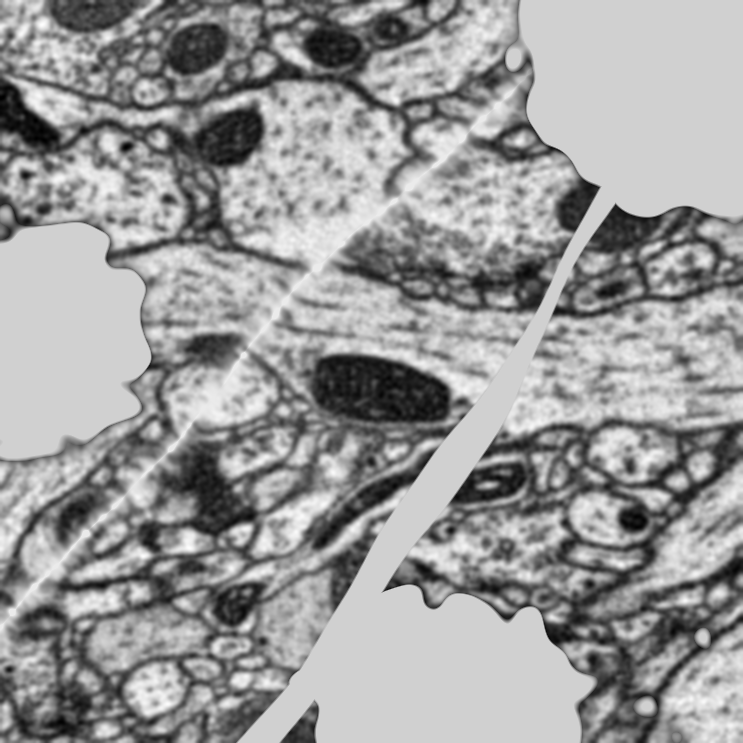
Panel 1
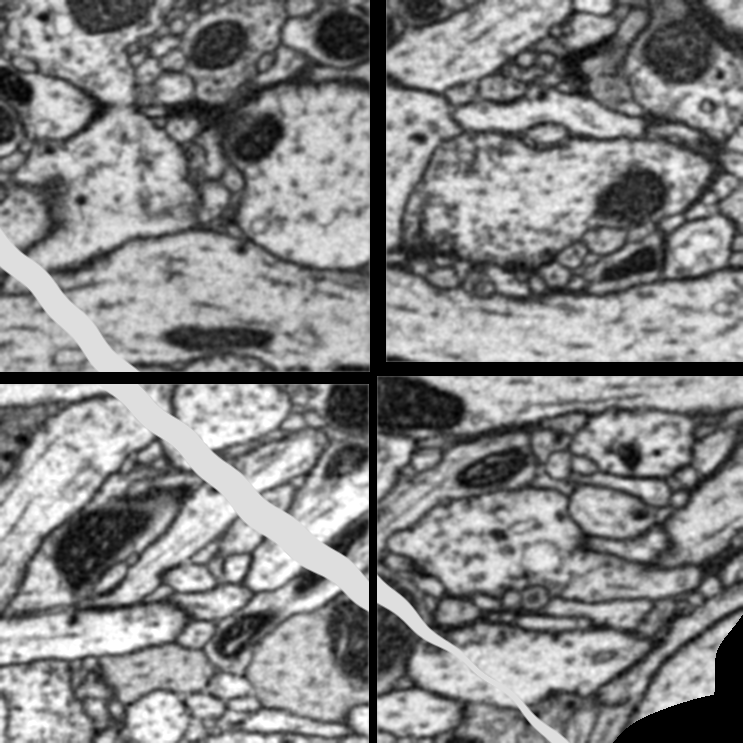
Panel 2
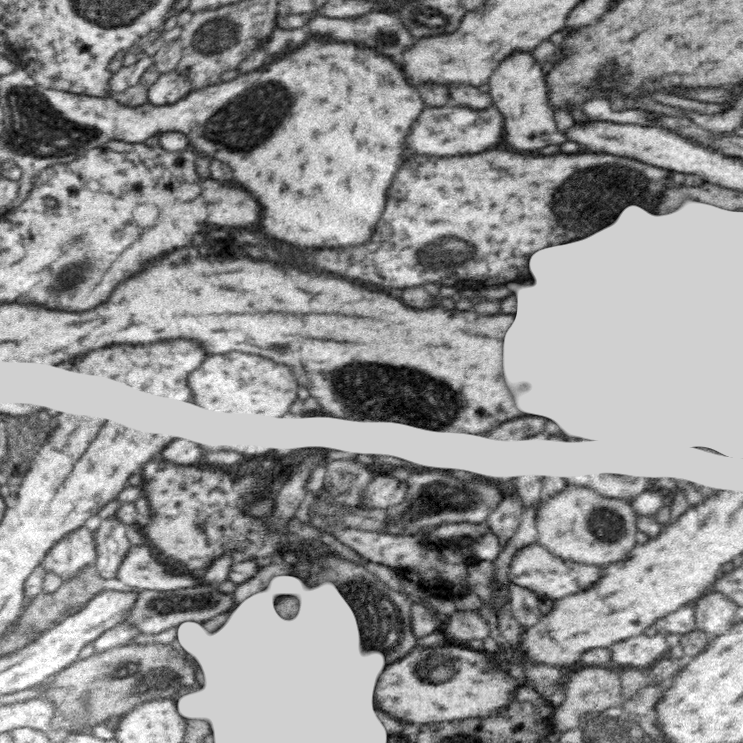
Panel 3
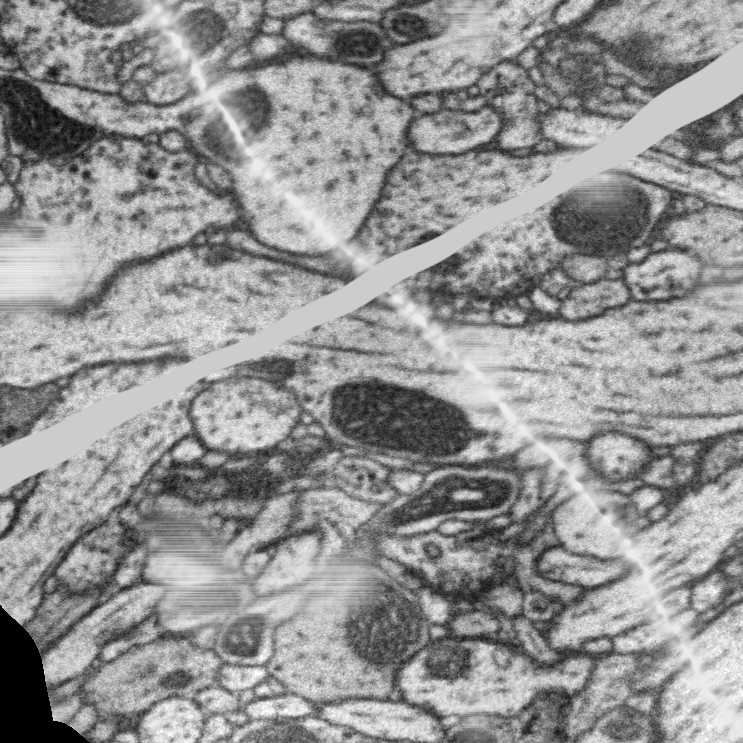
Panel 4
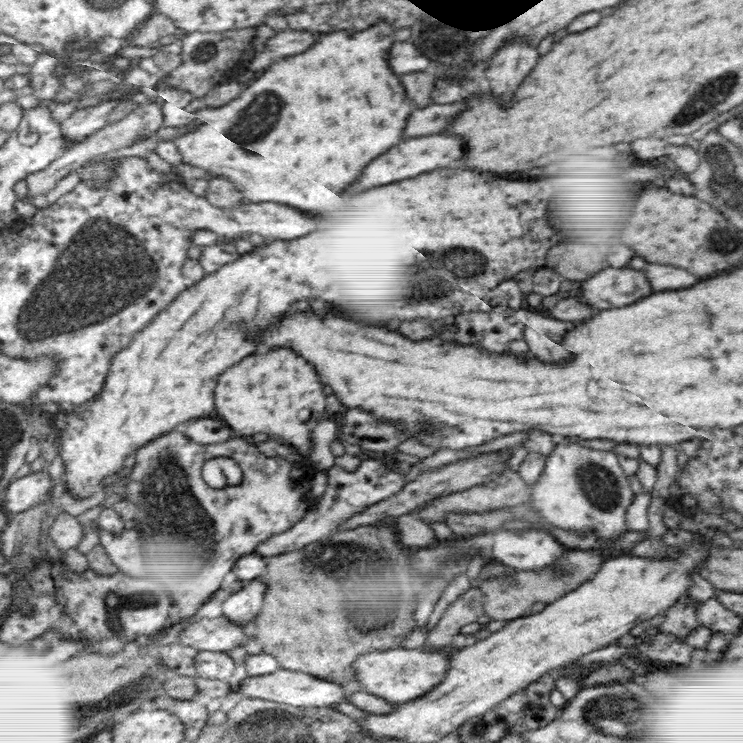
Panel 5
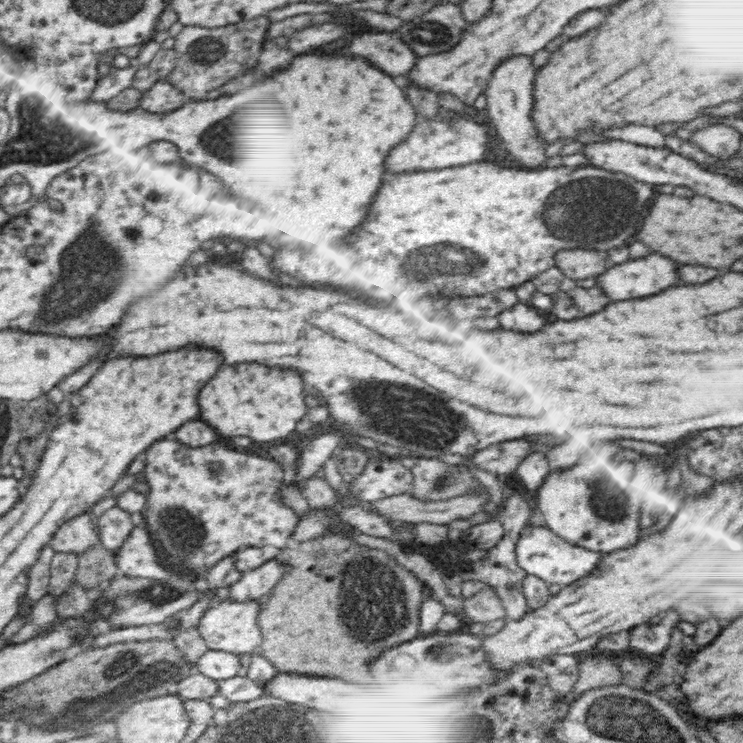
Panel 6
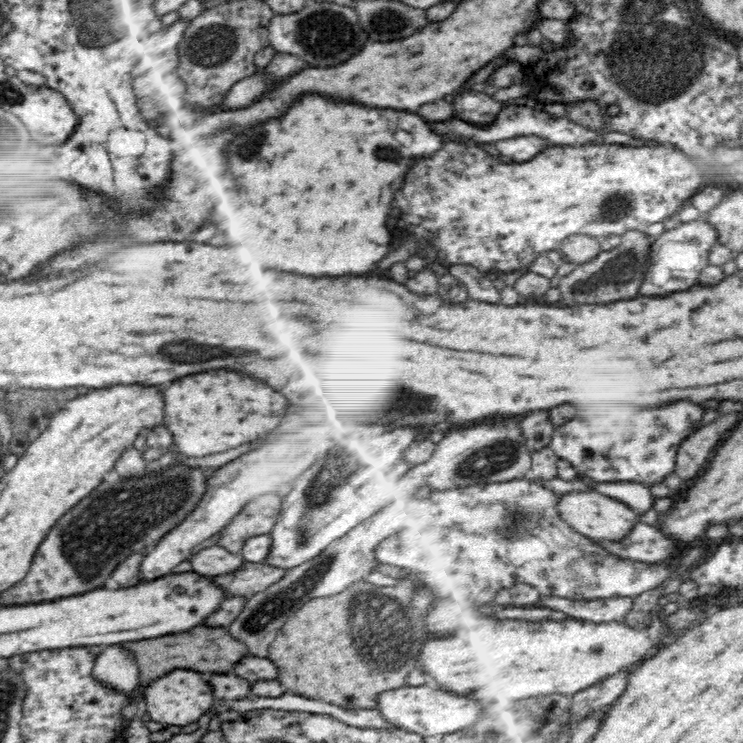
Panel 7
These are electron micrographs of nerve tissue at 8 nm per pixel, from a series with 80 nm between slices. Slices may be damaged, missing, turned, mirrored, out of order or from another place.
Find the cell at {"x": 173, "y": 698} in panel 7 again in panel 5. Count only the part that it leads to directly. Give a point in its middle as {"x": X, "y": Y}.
{"x": 145, "y": 742}

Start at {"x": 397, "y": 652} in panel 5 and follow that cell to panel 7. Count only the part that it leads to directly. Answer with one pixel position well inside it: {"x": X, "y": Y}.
{"x": 519, "y": 659}

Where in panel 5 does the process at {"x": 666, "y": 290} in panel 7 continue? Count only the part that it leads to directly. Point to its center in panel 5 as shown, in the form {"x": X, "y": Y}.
{"x": 614, "y": 288}

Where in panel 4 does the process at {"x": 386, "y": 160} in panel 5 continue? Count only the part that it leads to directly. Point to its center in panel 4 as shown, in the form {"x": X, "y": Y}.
{"x": 452, "y": 133}

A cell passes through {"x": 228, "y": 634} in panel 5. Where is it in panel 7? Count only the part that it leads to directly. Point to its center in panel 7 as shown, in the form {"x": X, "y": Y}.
{"x": 473, "y": 457}

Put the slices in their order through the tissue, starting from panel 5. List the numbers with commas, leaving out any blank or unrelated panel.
5, 6, 3, 4, 1, 2, 7

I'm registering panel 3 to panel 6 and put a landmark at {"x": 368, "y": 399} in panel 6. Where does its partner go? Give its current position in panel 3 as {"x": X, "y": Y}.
{"x": 365, "y": 385}

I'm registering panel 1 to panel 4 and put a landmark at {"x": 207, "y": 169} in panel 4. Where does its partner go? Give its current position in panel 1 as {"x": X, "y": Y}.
{"x": 191, "y": 171}

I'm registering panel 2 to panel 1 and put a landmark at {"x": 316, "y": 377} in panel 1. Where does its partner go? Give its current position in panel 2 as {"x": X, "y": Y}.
{"x": 328, "y": 395}

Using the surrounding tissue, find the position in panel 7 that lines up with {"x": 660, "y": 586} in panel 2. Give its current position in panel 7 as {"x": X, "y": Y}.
{"x": 642, "y": 586}

